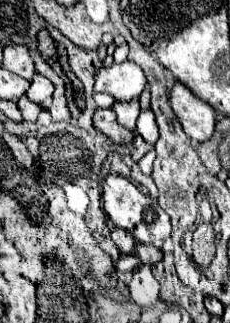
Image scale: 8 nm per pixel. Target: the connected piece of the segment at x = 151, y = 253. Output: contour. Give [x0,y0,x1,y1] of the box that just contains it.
[135,244,163,266]

